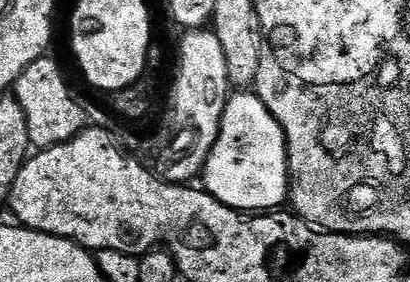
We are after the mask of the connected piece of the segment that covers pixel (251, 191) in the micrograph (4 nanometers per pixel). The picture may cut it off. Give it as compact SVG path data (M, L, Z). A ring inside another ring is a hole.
M234 93L227 98L222 128L204 168L205 179L205 190L212 197L243 213L269 213L287 202L286 138L257 95Z

